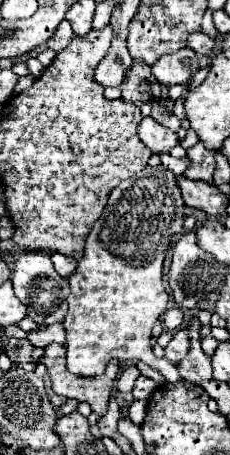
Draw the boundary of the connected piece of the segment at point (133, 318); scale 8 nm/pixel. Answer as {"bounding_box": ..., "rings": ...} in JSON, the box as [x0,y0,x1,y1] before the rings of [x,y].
{"bounding_box":[63,167,185,383],"rings":[[[147,167],[139,173],[139,177],[131,177],[121,181],[109,195],[109,203],[103,215],[95,221],[91,233],[85,241],[83,259],[79,261],[77,269],[71,273],[69,287],[71,295],[67,297],[69,311],[63,319],[63,327],[67,333],[67,369],[79,377],[97,377],[105,371],[111,359],[119,361],[143,361],[149,367],[157,369],[165,375],[169,383],[181,381],[179,371],[167,359],[159,359],[151,351],[151,327],[161,317],[161,313],[169,307],[169,293],[163,287],[161,271],[165,251],[169,249],[173,235],[183,231],[183,213],[185,205],[177,187],[177,179],[171,171],[159,167]]]}

